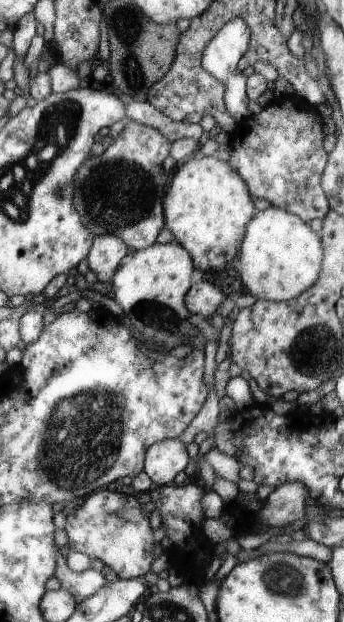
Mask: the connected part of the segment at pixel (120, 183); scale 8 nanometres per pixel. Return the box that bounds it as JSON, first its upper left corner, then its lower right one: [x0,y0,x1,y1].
[74,121,171,251]

